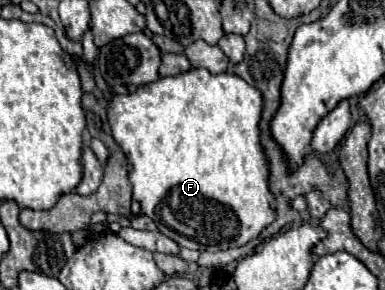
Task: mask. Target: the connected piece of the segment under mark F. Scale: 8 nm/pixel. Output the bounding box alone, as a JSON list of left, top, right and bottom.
[108,68,274,250]

